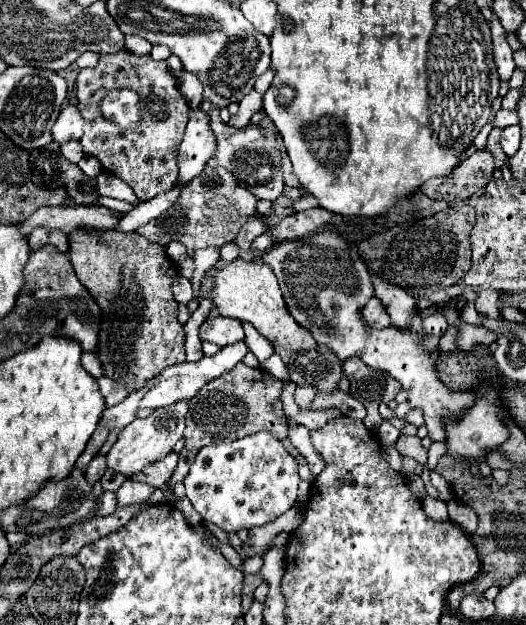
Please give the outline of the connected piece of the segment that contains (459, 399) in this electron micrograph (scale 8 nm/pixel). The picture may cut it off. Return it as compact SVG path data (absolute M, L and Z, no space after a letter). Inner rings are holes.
M322 229L302 241L284 241L266 251L262 261L270 265L278 277L292 317L304 325L318 343L328 345L340 359L360 357L366 365L386 371L398 379L406 391L410 391L408 401L412 407L422 409L428 433L434 441L444 441L446 429L442 423L446 419L456 419L474 405L478 397L476 391L454 393L434 377L434 359L424 353L424 345L414 331L366 327L362 321L362 307L374 295L374 287L358 251L338 233ZM330 283L336 283L336 287Z

